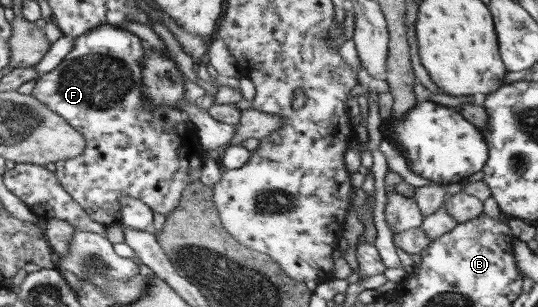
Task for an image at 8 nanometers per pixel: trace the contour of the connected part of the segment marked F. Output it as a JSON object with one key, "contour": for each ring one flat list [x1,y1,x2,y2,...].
{"contour":[[101,25,94,30,87,31,87,34,75,38,73,40,73,51,67,55,67,58,55,70,48,75,41,76,37,80,37,86,35,86,35,90,32,93,41,103,51,107,51,111,62,115,77,131,81,131,85,135,88,144,85,146,85,150,83,150,83,154,55,163,56,168,54,172,61,180,63,187,69,192,69,195,87,211,91,218,107,226,113,223,122,223,121,199,123,197,137,197,137,199,148,203,154,212,159,211,159,213,168,216,179,207,186,187,190,186,191,183,199,181,203,175,203,165,205,165,205,156,203,154,207,151,205,151,201,140,199,140,195,124,189,121,189,114,183,112,179,106,175,106,175,108,173,106,151,106,147,102,147,98,145,98,143,69,148,59,147,53,149,53,147,46,143,45,143,40,135,33,125,28]]}

